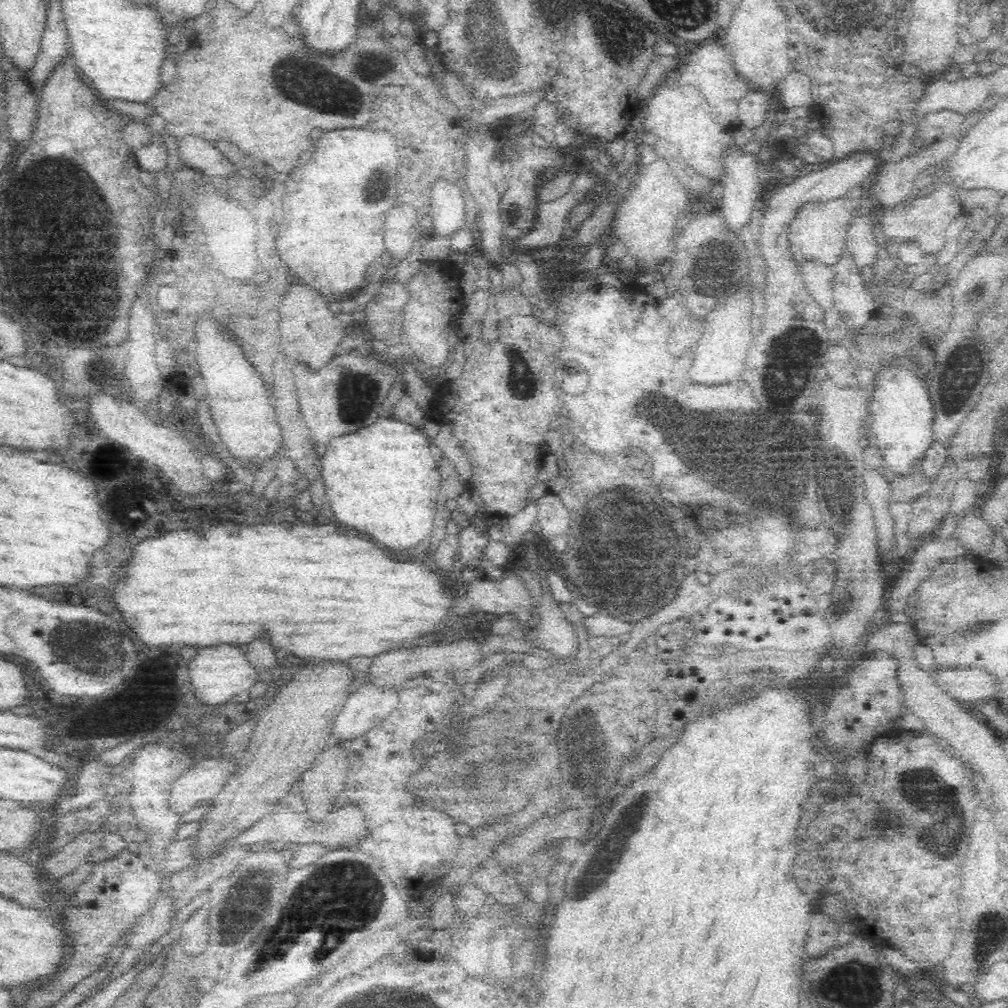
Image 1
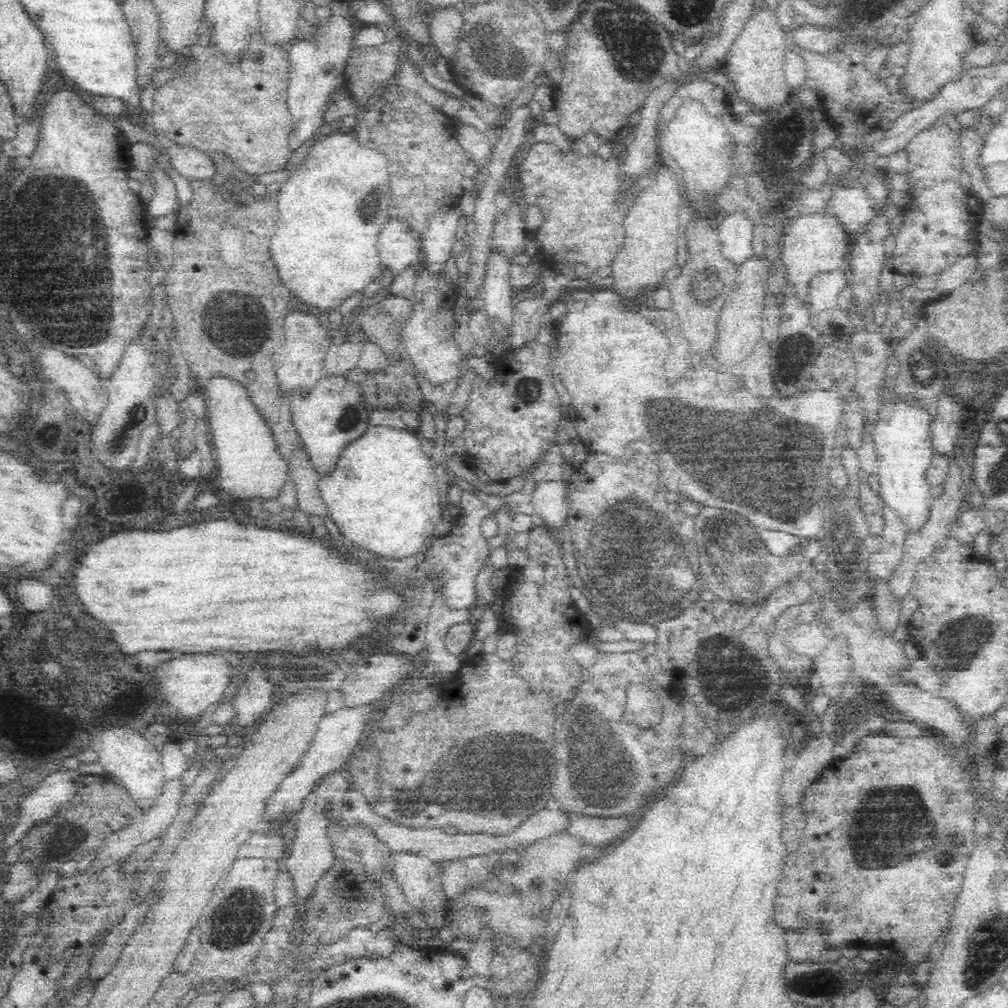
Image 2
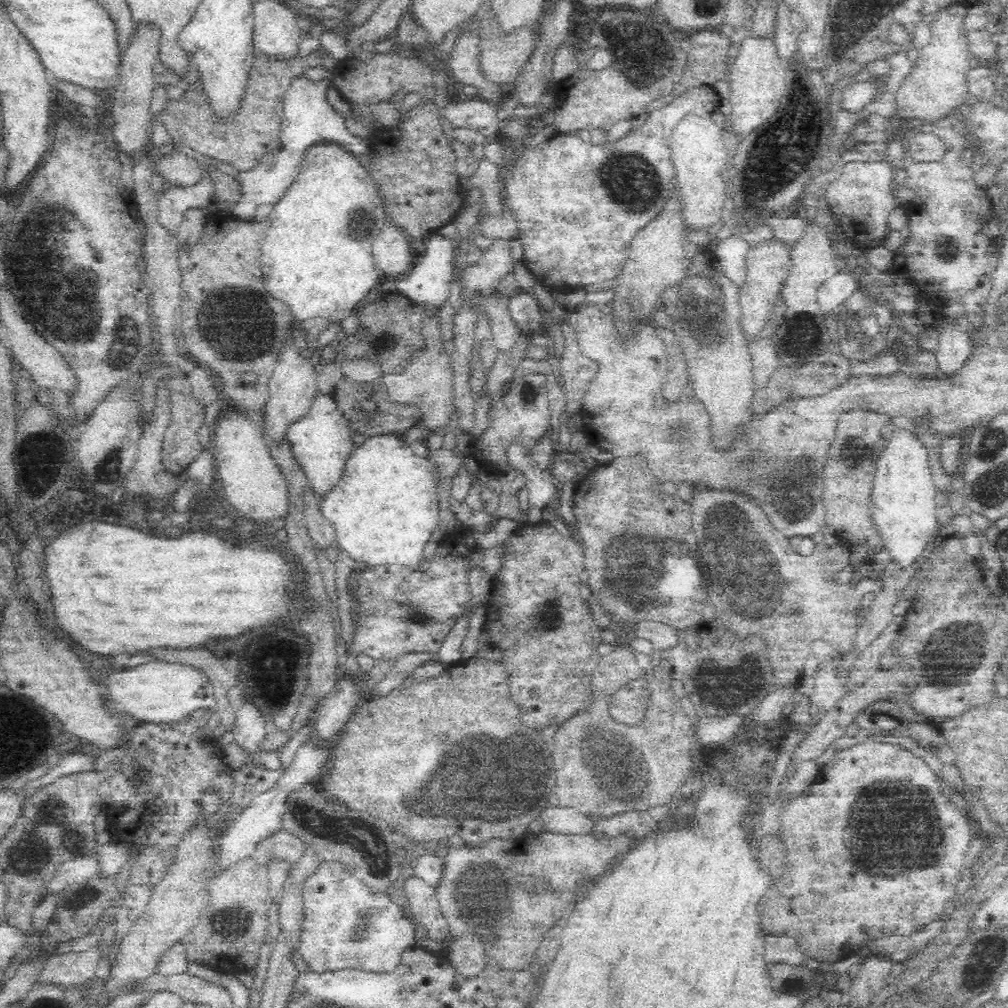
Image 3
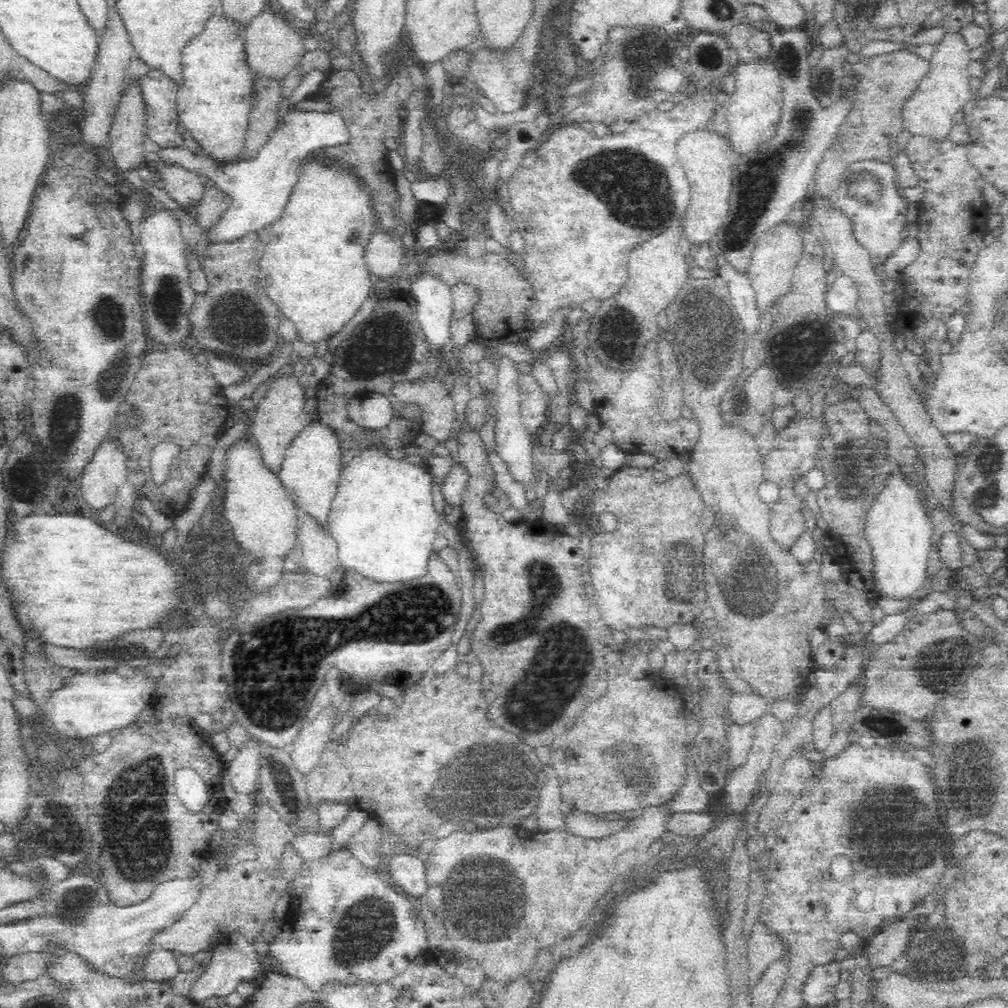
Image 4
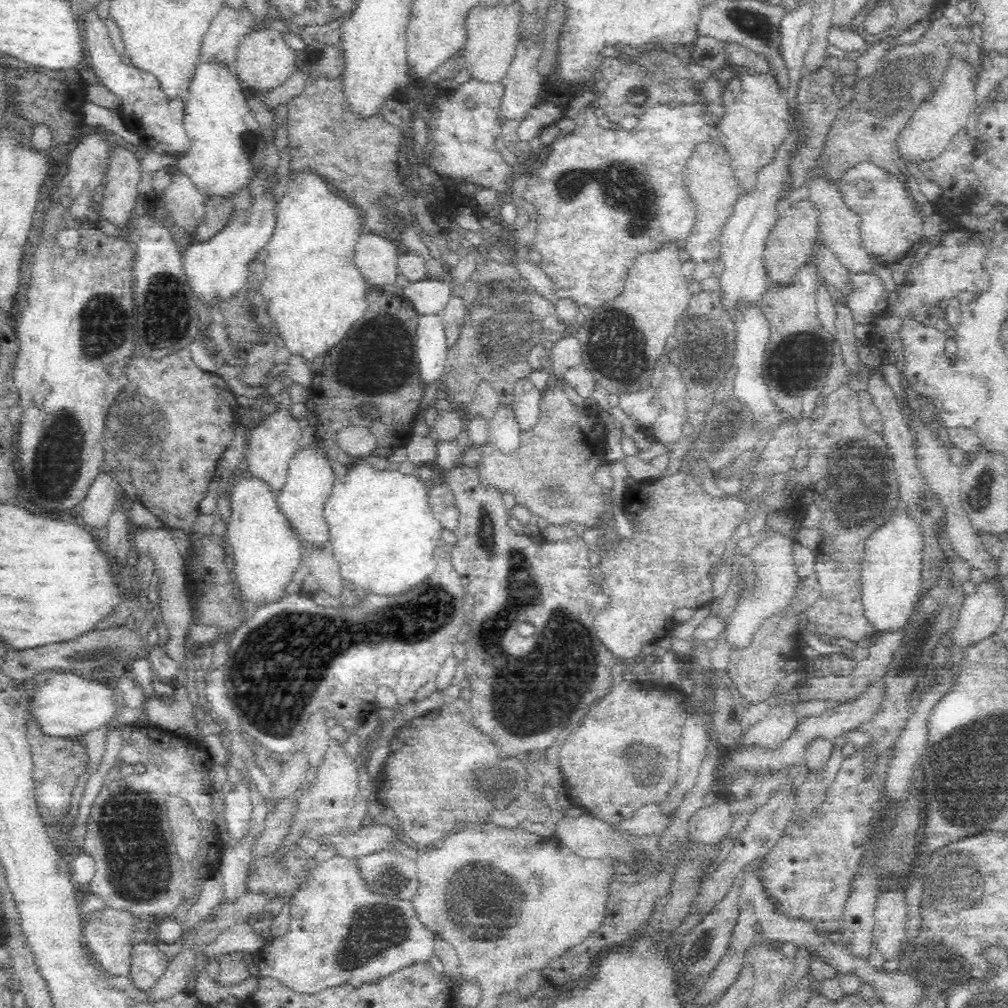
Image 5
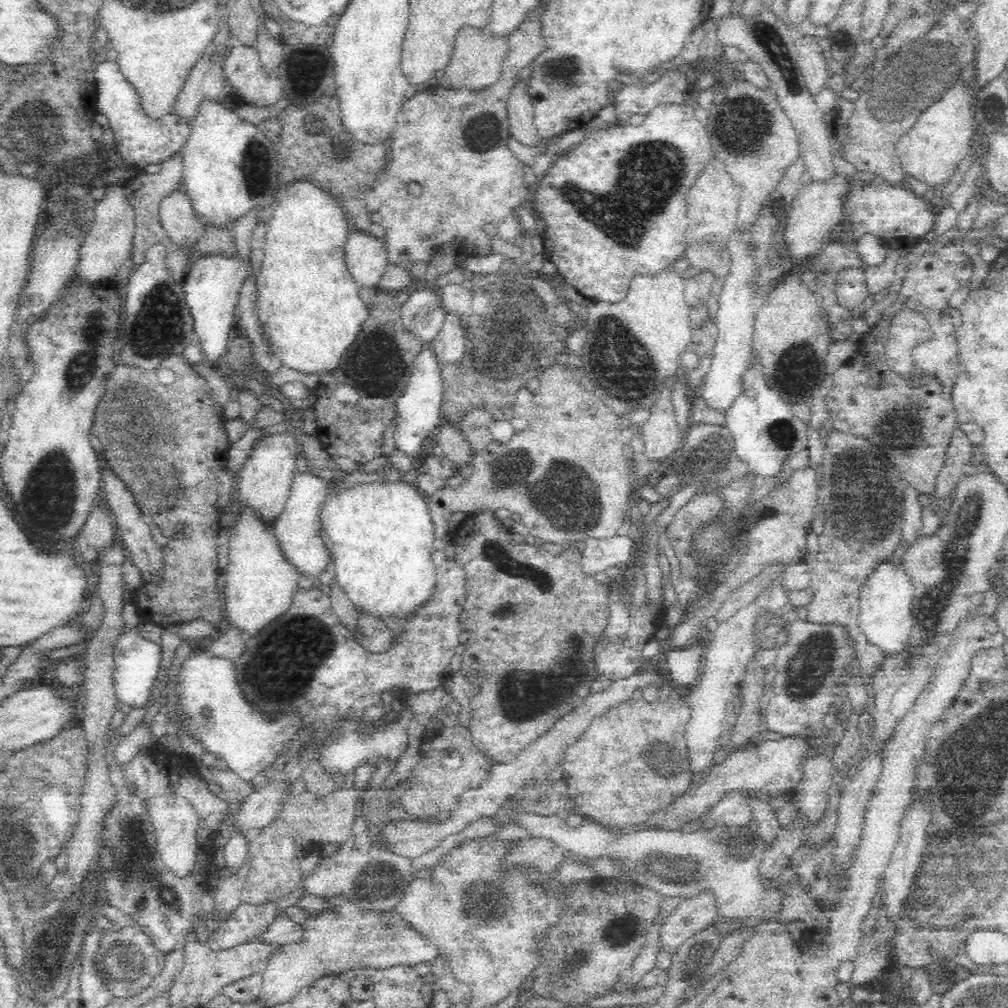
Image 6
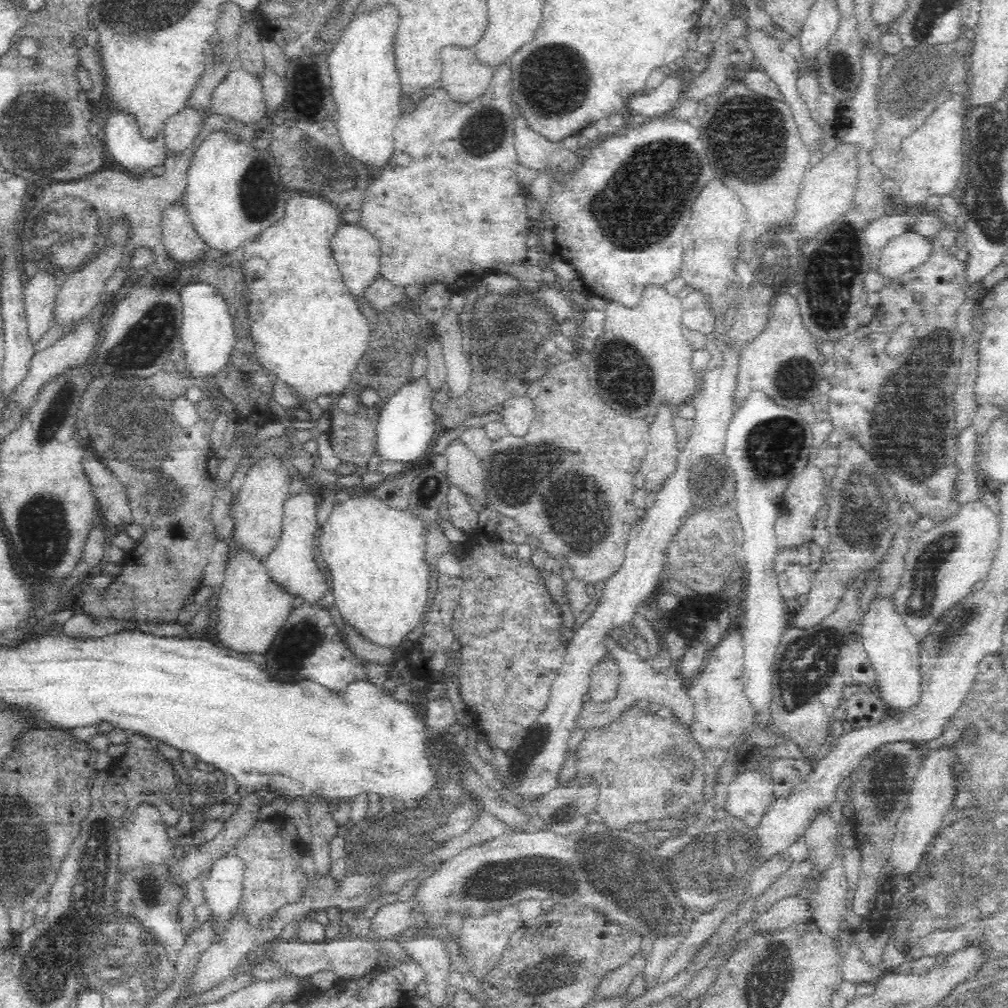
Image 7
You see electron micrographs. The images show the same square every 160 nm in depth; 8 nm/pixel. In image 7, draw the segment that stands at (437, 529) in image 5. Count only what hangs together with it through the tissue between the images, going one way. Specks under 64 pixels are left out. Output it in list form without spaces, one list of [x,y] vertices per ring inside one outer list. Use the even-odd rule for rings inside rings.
[[[364,489],[356,491],[355,493],[347,496],[342,502],[338,502],[332,513],[328,517],[325,524],[323,524],[322,534],[320,534],[320,554],[326,562],[327,570],[330,579],[332,579],[332,588],[329,591],[330,599],[336,603],[340,614],[344,619],[350,620],[352,625],[356,625],[365,636],[368,636],[369,640],[374,640],[377,644],[386,647],[397,647],[404,640],[406,640],[408,633],[420,624],[423,620],[425,610],[428,607],[430,601],[430,595],[433,592],[433,574],[431,568],[426,559],[426,547],[427,547],[427,524],[410,506],[406,508],[395,508],[391,506],[386,499],[373,494],[370,489]]]

